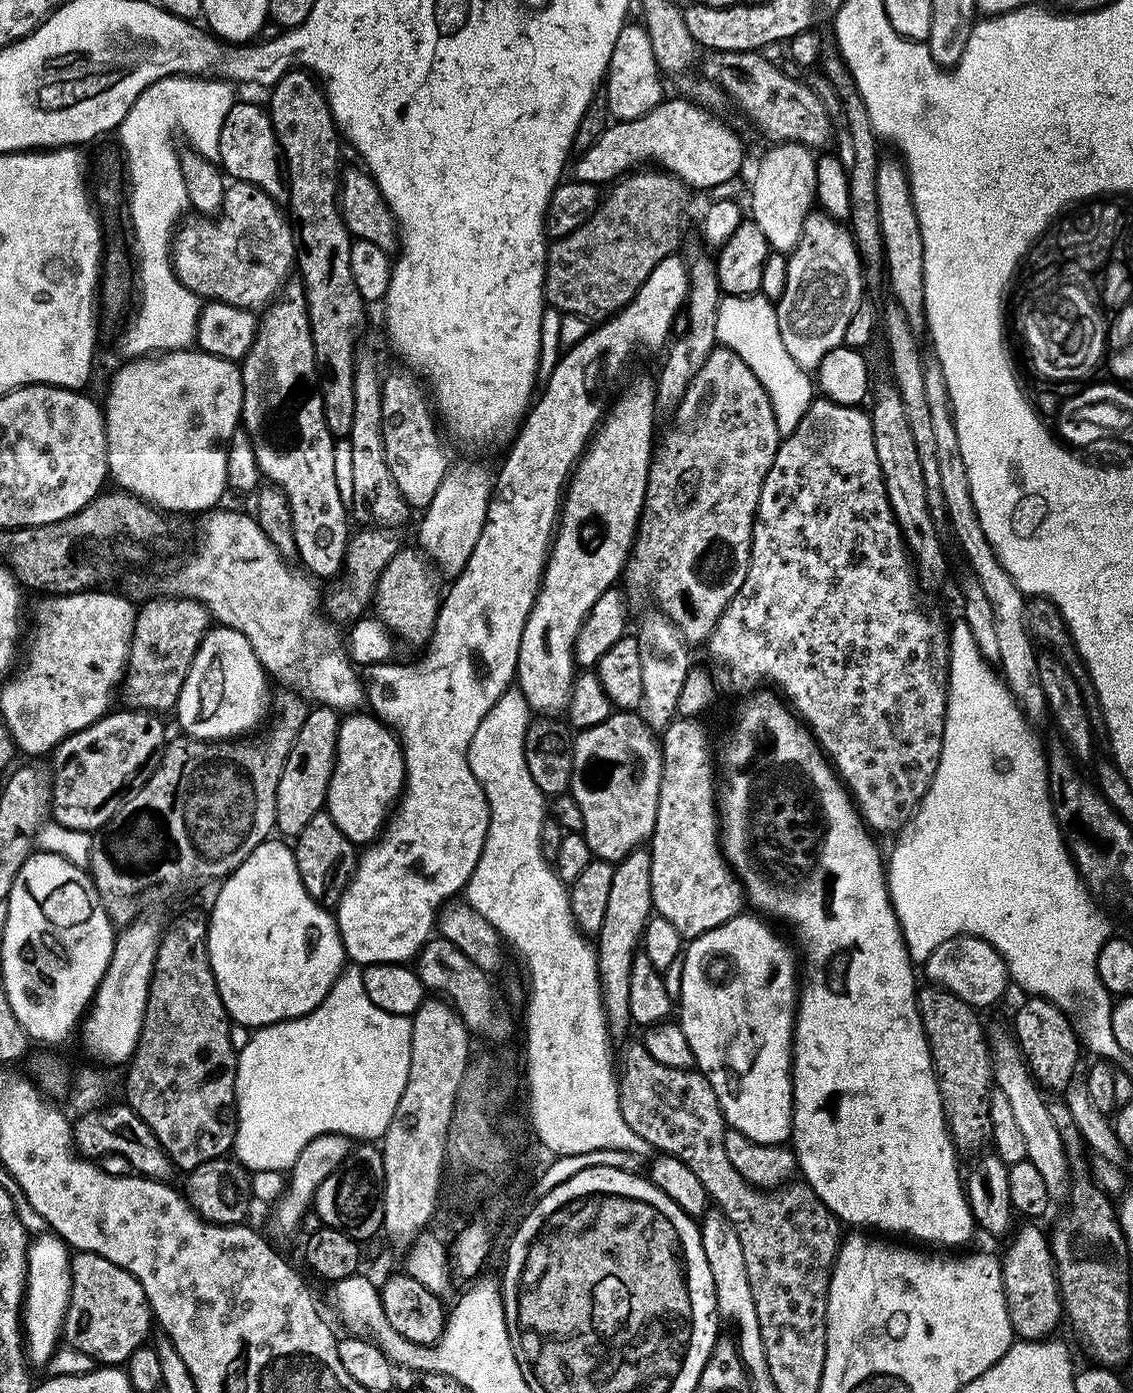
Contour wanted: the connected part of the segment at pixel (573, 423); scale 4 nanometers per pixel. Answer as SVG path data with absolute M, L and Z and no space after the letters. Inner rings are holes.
M673 254L662 258L662 262L658 262L658 266L654 266L654 270L650 271L650 278L646 278L646 282L642 282L642 286L636 291L636 297L625 308L620 309L616 315L609 316L607 320L597 323L578 343L571 345L565 351L568 353L553 366L552 373L548 376L548 385L545 386L544 393L541 396L539 393L535 397L530 411L525 415L518 431L515 433L515 435L517 434L516 441L513 442L512 449L509 450L508 457L505 458L504 465L500 468L500 477L498 475L495 477L492 500L488 504L488 517L484 523L482 534L478 538L478 546L474 546L474 554L470 554L470 562L466 562L462 574L455 577L449 583L452 585L449 586L448 592L446 588L443 593L436 625L432 631L432 638L423 649L423 652L425 651L424 657L421 658L418 664L385 662L370 664L363 669L362 683L366 693L367 707L373 708L371 711L374 713L375 719L383 722L389 729L394 730L400 741L400 747L404 750L404 790L400 794L399 801L391 813L390 819L382 829L382 835L359 853L355 872L353 872L351 880L345 886L345 892L335 904L334 915L336 917L336 928L340 931L341 937L364 936L360 940L360 944L364 948L375 946L376 940L372 936L392 936L392 956L390 956L390 960L395 965L407 965L409 962L416 960L420 949L429 942L430 937L433 935L431 932L434 932L434 925L438 920L438 910L455 897L452 896L455 892L456 895L463 893L464 887L468 885L468 879L474 874L474 866L478 866L478 858L482 854L484 839L488 833L489 812L487 796L474 774L471 773L470 766L467 765L467 748L470 746L471 738L473 738L474 732L478 730L482 718L498 702L503 692L513 687L516 678L518 650L522 642L522 630L526 626L526 618L536 601L540 582L544 579L544 565L548 563L548 554L556 531L566 485L576 465L579 464L580 457L584 455L584 449L588 447L588 441L591 440L593 432L596 431L600 421L606 415L610 397L613 395L612 387L615 386L616 380L623 378L624 371L627 370L628 363L632 360L632 355L639 348L662 347L661 349L663 349L669 343L670 337L668 338L668 335L672 332L672 323L675 322L676 315L679 317L685 307L688 299L689 265L685 262L683 264L678 257L679 255Z

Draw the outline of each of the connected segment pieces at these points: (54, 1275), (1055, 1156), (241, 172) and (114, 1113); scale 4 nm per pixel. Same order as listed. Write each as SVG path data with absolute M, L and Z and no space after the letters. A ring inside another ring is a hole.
M47 1234L31 1241L28 1246L28 1283L22 1305L22 1331L29 1365L47 1365L62 1340L64 1315L72 1289L70 1249L59 1236Z
M1011 1039L1004 1040L1000 1045L995 1045L994 1059L992 1062L995 1087L1002 1094L1006 1094L1006 1102L1010 1102L1014 1118L1026 1142L1028 1160L1034 1162L1038 1174L1042 1174L1042 1182L1046 1186L1049 1197L1056 1198L1069 1191L1068 1156L1064 1153L1066 1141L1060 1135L1054 1118L1050 1118L1049 1103L1040 1097L1041 1091L1028 1071L1015 1043Z
M233 103L230 114L226 114L226 122L222 122L218 150L220 151L219 163L229 177L232 175L232 178L237 181L256 184L267 196L273 198L285 195L286 184L282 179L280 145L276 143L272 120L261 105L259 108L256 104Z
M119 1102L105 1112L93 1110L77 1115L74 1120L74 1147L85 1158L102 1156L124 1156L130 1162L132 1172L149 1180L171 1181L174 1165L166 1150L154 1138L150 1126L138 1118L138 1114L127 1103Z

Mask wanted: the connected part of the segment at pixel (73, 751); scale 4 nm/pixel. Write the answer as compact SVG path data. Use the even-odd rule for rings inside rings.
M109 711L98 722L86 726L86 730L70 734L50 753L50 816L70 830L99 832L120 808L128 779L133 776L137 785L145 784L160 765L166 743L164 724L160 721L163 719L154 712L116 711Z

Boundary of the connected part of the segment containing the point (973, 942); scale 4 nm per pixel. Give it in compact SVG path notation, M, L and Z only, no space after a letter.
M955 936L942 942L942 946L938 946L938 950L934 950L934 954L923 961L922 968L935 987L953 992L958 998L962 998L962 1002L977 1010L998 1003L1003 998L1004 991L1010 988L1008 967L1004 965L998 950L994 950L990 942L977 936Z

